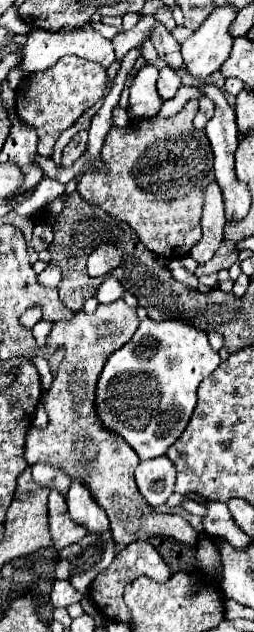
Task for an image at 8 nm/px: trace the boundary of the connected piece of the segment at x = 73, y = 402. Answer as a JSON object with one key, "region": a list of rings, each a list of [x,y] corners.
{"region":[[[123,299],[99,305],[91,315],[75,313],[73,319],[53,323],[47,345],[63,347],[65,357],[53,377],[51,389],[45,393],[45,411],[49,415],[47,427],[31,425],[27,429],[25,461],[29,465],[47,463],[59,467],[71,481],[83,483],[91,491],[95,503],[107,513],[117,545],[125,547],[133,541],[149,541],[151,537],[171,537],[177,543],[193,547],[197,543],[197,531],[181,515],[157,513],[147,505],[133,479],[133,471],[139,465],[137,453],[119,435],[105,431],[95,415],[93,401],[97,377],[107,357],[133,337],[137,325],[135,307],[129,307]]]}

